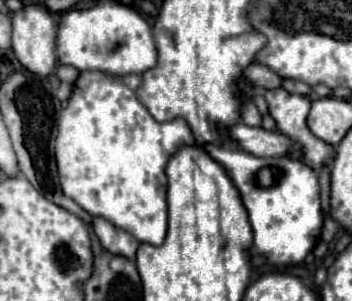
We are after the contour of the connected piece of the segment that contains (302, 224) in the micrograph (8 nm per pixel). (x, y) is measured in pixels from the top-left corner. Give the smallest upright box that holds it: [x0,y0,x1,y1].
[206,144,324,264]

